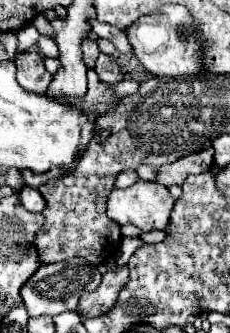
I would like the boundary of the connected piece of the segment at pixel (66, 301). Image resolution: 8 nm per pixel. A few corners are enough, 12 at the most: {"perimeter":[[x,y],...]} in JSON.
{"perimeter":[[80,257],[42,265],[22,287],[30,317],[76,311],[102,275]]}

